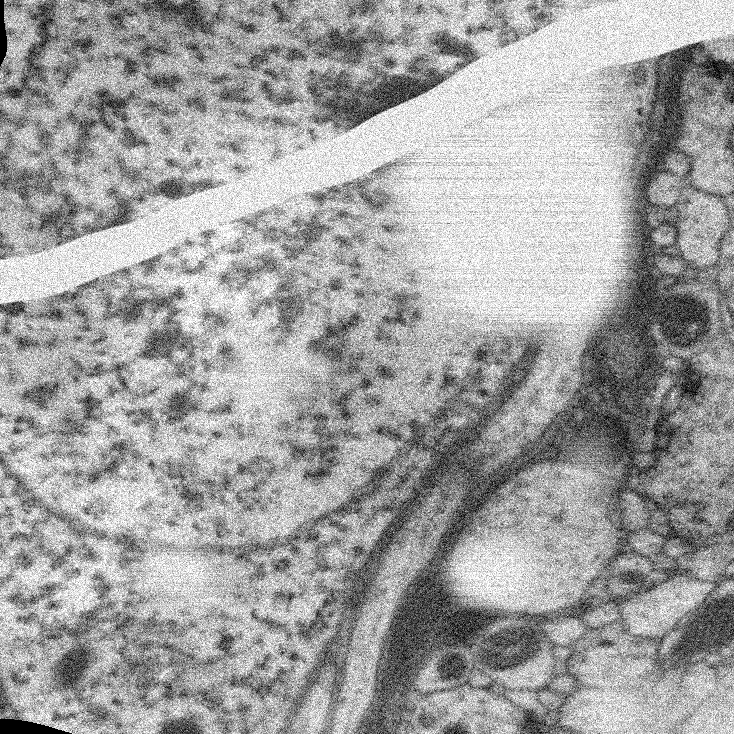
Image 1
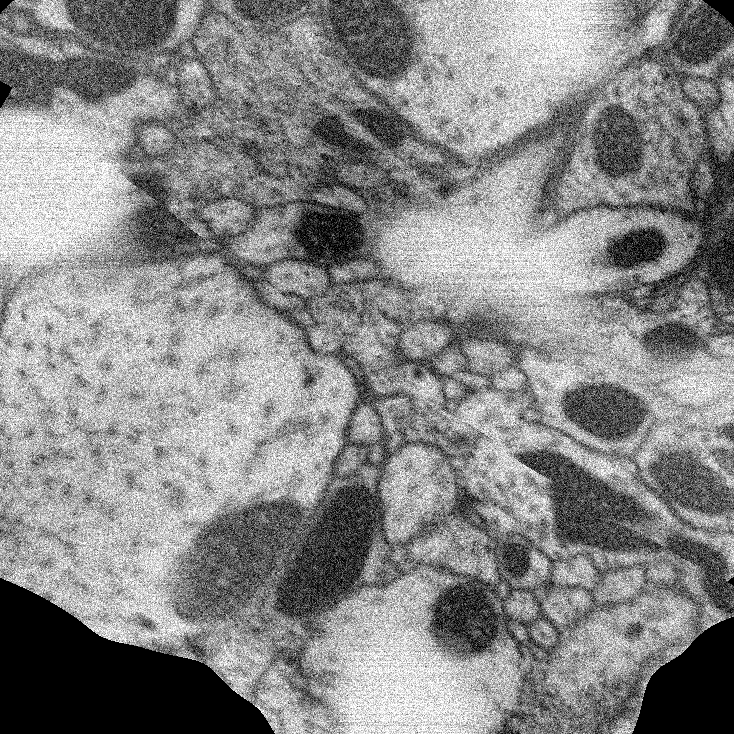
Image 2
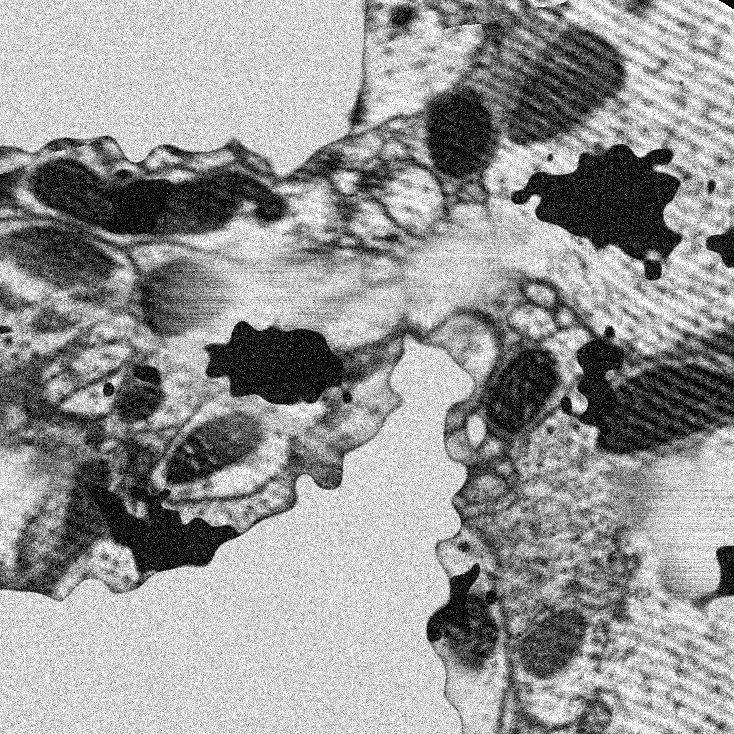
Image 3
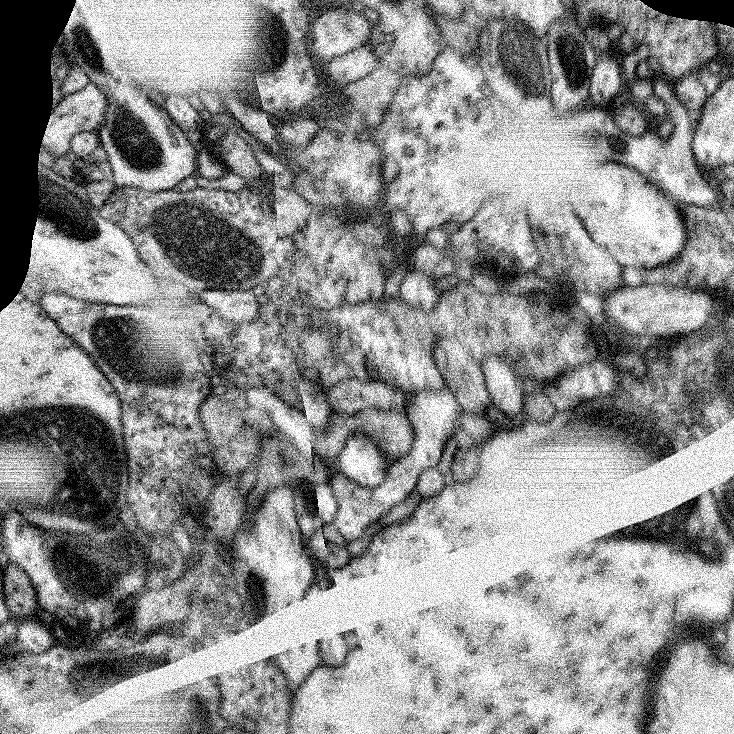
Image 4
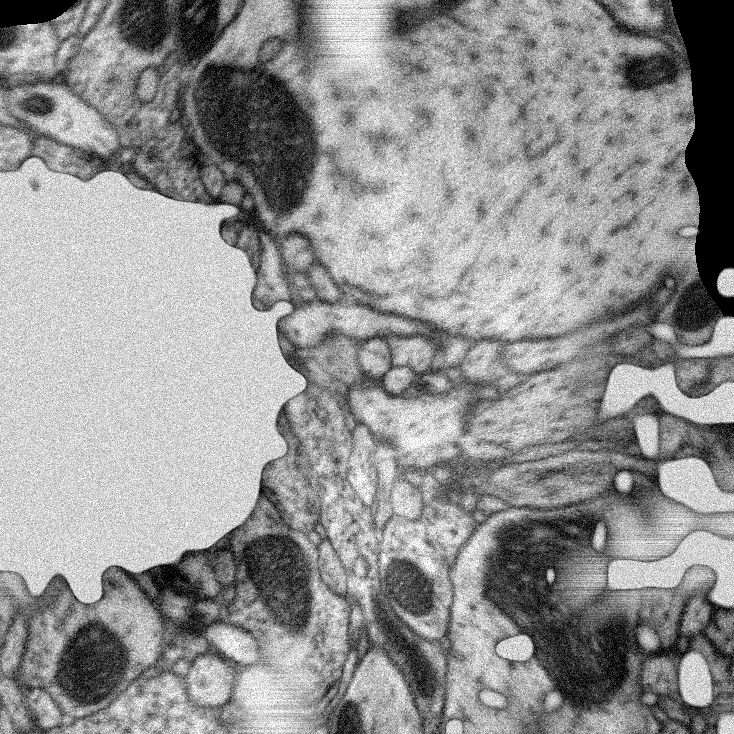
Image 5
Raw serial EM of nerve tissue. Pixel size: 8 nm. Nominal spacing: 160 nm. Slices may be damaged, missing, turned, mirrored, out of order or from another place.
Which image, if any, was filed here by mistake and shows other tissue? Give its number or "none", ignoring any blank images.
1

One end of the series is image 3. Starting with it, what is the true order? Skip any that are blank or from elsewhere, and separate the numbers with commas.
3, 2, 4, 5

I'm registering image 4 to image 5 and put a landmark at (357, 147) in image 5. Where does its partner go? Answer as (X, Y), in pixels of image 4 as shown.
(532, 576)

